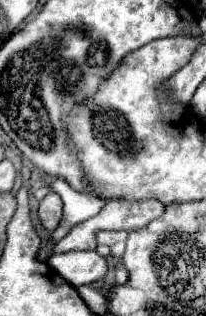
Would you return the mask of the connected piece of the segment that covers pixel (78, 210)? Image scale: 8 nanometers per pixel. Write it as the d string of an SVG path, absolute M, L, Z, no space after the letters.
M56 179L52 183L52 189L62 197L64 201L64 219L60 223L60 227L52 233L52 239L38 251L38 261L46 261L46 257L50 255L50 249L54 247L54 243L58 243L62 237L66 237L66 233L80 221L90 219L94 215L100 213L100 209L106 205L104 199L84 199L82 193L74 191L68 183L58 183L64 179Z

